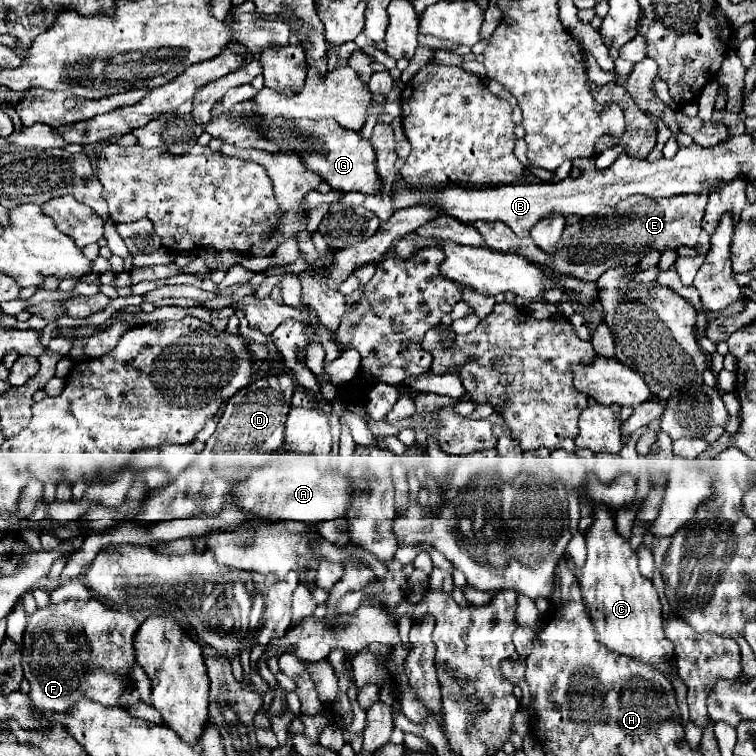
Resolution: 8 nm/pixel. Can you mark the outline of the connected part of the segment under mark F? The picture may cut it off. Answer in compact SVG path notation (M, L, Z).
M93 598L87 602L68 600L56 605L51 604L31 614L29 628L23 636L23 656L25 656L23 670L25 670L27 682L31 684L31 690L29 690L31 702L41 710L67 712L83 694L85 698L99 702L103 706L119 706L121 696L129 688L125 686L130 684L129 676L135 664L133 634L139 628L139 624L141 622L131 612L111 610Z

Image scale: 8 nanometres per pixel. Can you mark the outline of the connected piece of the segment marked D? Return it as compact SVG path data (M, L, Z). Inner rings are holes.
M287 372L247 384L225 404L225 410L217 422L217 430L205 444L203 452L221 452L221 450L259 452L259 454L277 452L285 444L285 420L291 408L293 392L295 382L293 376Z

